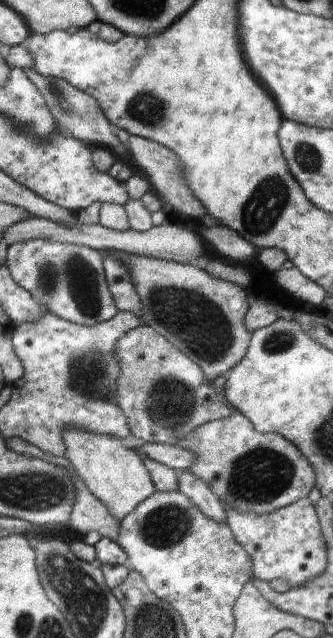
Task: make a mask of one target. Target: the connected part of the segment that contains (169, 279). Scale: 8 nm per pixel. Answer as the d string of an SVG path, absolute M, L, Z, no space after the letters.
M104 250L102 255L119 258L131 271L137 294L141 299L140 321L150 325L167 341L182 350L187 357L192 358L200 366L200 369L203 369L208 381L212 382L218 376L240 364L240 361L247 355L254 333L245 326L246 316L250 311L250 298L246 289L236 284L233 285L231 282L217 279L192 265L160 260L159 258L129 255L113 250Z

